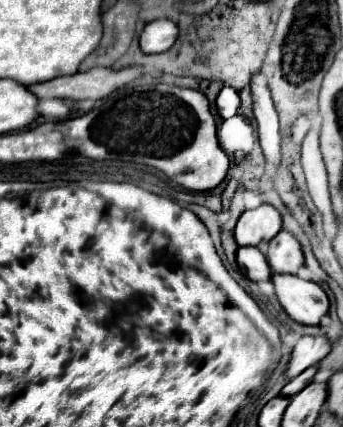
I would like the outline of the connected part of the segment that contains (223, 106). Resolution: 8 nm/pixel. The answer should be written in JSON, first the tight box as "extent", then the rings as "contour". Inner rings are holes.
{"extent":[217,87,239,119],"contour":[[[223,87],[219,97],[217,97],[217,113],[223,117],[223,119],[229,119],[237,113],[239,109],[239,95],[235,89],[231,87]]]}

